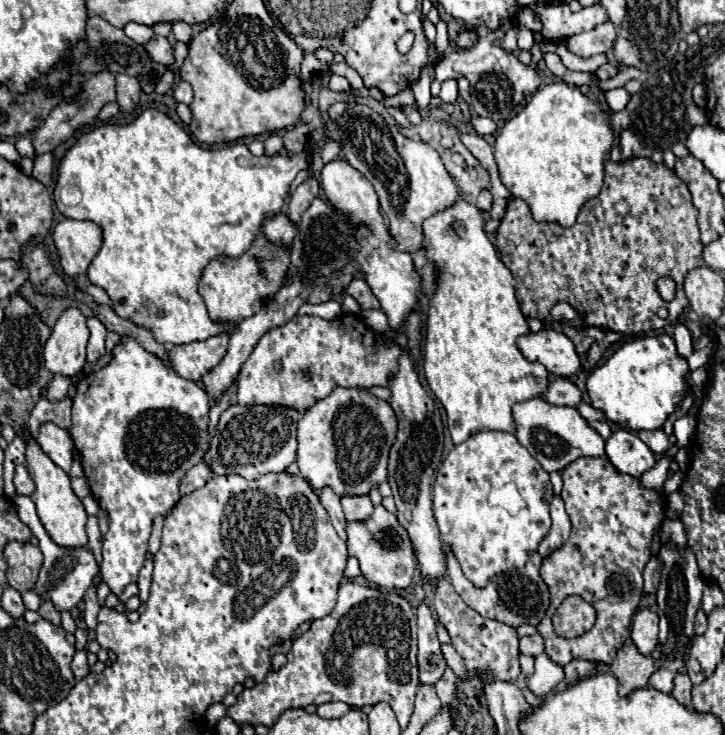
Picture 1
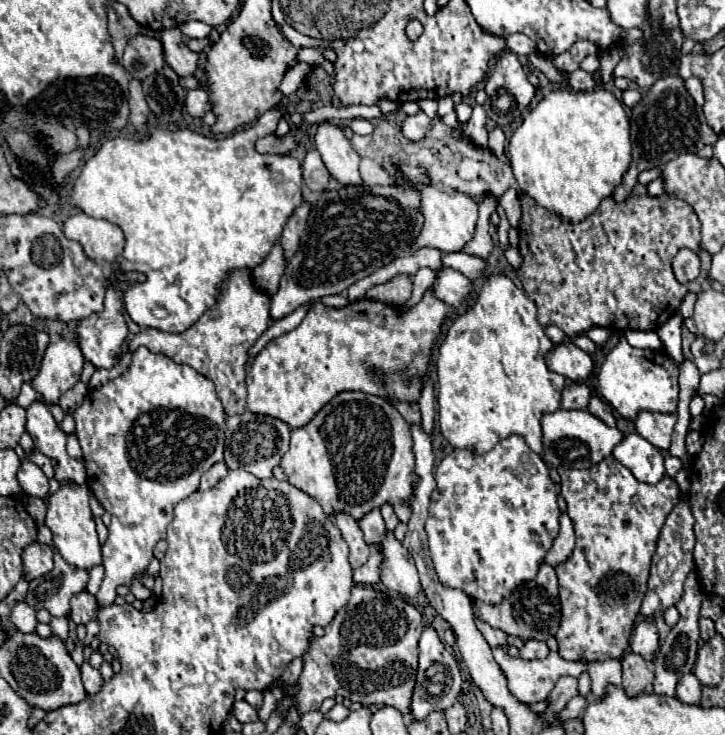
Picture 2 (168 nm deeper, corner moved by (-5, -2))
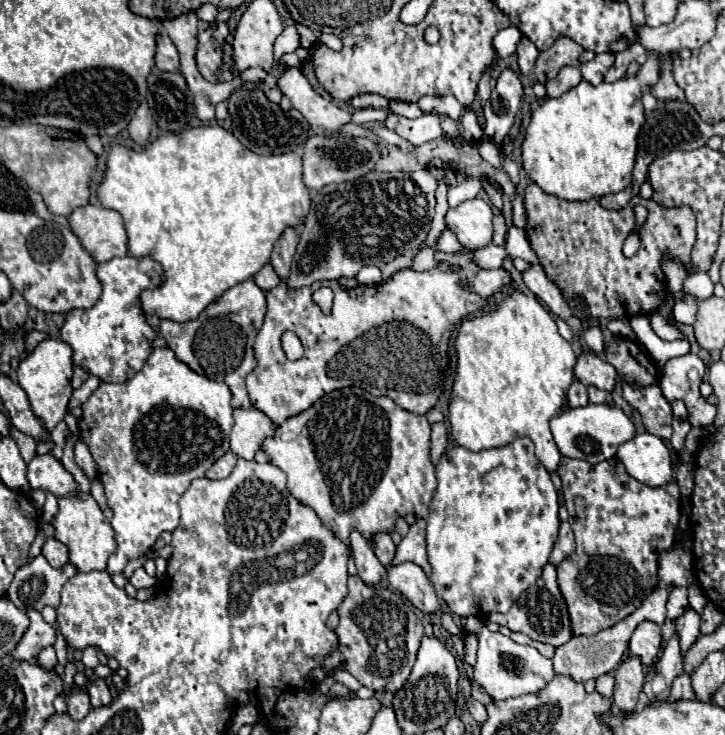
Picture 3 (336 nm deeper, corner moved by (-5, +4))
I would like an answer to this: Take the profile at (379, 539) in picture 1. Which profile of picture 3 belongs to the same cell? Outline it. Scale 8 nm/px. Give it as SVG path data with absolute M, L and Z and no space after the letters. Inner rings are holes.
M403 562L397 570L389 570L389 584L393 590L399 590L407 600L411 600L423 612L437 612L439 598L433 590L433 584L413 562Z

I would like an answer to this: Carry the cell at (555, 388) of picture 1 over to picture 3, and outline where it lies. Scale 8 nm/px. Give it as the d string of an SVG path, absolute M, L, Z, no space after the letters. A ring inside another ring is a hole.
M573 380L573 384L569 386L567 402L569 402L569 406L571 406L571 408L577 408L577 406L585 406L585 404L589 404L587 388L585 388L579 380Z

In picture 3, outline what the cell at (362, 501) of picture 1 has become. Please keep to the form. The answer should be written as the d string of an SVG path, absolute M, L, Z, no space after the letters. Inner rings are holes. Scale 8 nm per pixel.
M377 532L377 536L373 536L373 552L379 558L379 562L383 566L389 566L393 556L395 556L395 544L391 540L391 536L387 532Z

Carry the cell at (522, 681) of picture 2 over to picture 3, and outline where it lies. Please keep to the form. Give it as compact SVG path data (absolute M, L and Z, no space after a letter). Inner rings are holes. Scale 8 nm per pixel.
M487 626L479 632L479 652L475 664L475 678L473 682L483 688L493 700L507 700L513 696L523 694L537 694L553 680L553 662L541 656L531 646L521 646L511 638L503 636L501 632L491 632Z

